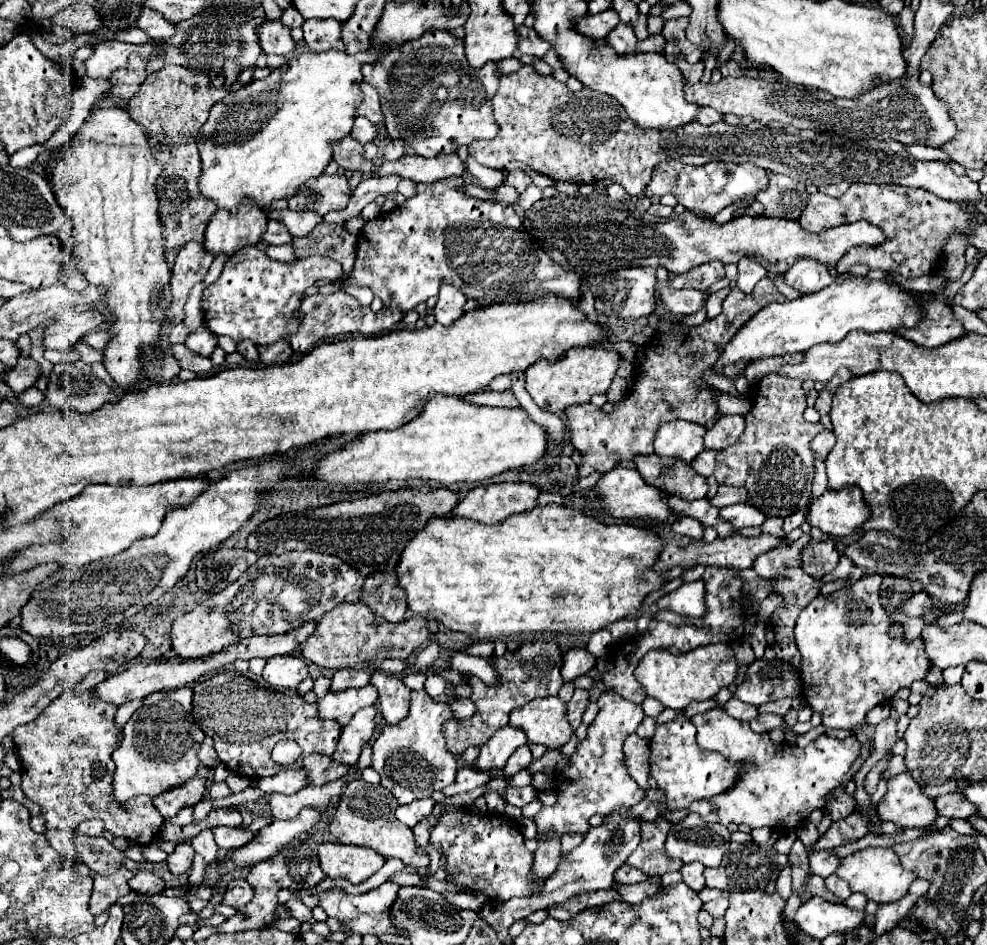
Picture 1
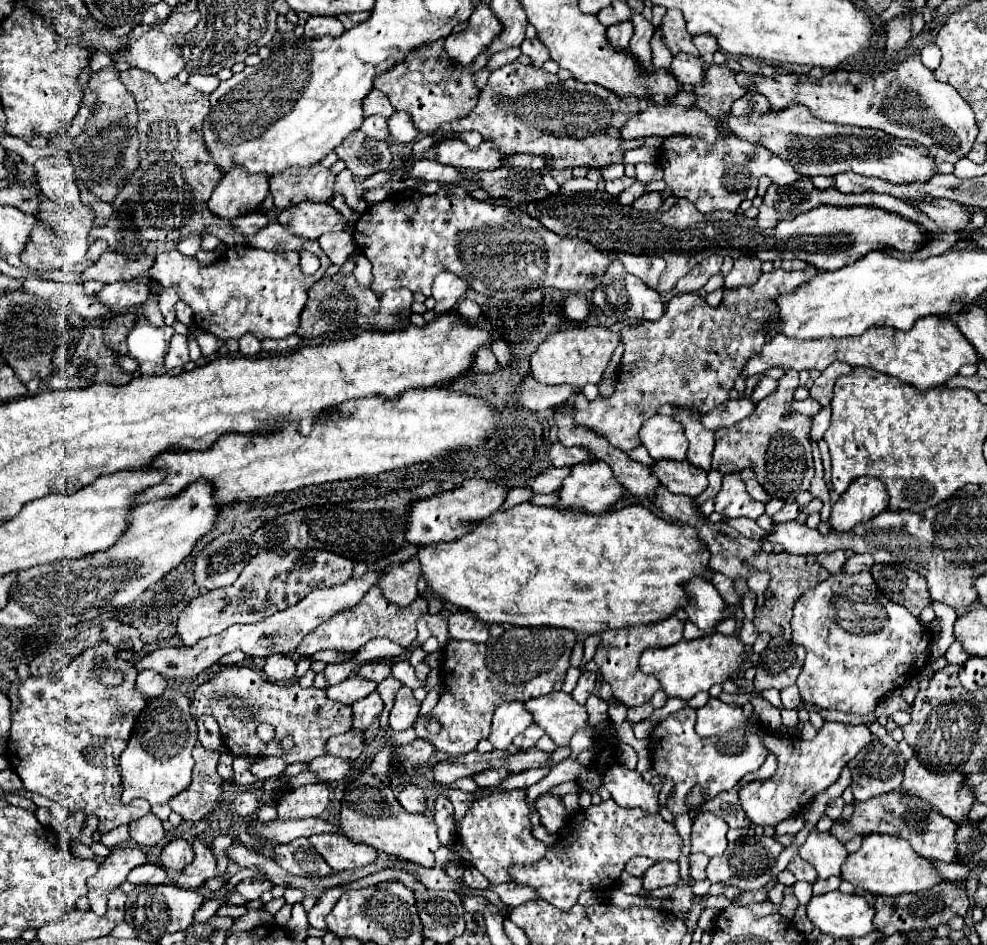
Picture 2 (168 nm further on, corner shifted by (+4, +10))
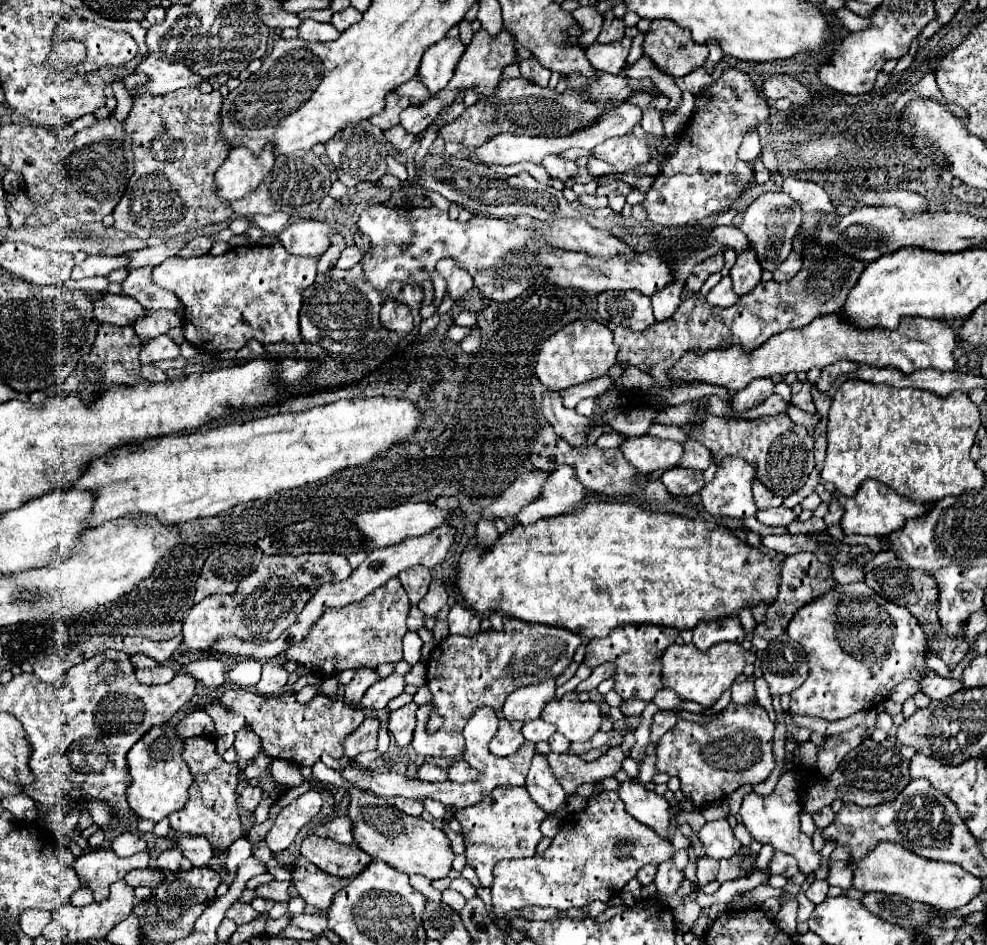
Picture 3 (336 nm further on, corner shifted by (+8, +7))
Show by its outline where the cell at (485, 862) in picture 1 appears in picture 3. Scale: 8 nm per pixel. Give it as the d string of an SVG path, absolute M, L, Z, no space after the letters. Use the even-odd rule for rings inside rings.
M497 787L489 797L483 797L477 805L461 809L455 819L461 823L461 835L465 839L465 857L469 867L475 869L481 887L493 885L493 867L507 857L533 857L541 839L539 823L545 819L545 811L539 809L529 797L525 787Z

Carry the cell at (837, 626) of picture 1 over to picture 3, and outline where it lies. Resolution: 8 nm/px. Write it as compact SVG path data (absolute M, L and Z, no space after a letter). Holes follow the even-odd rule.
M863 581L833 587L829 593L825 593L825 597L811 601L809 605L803 605L797 611L797 615L793 615L793 621L787 627L787 635L803 645L809 659L809 677L799 689L791 693L791 711L799 715L807 713L833 721L849 717L861 709L873 709L873 705L885 701L891 689L899 685L903 679L921 681L921 691L927 693L931 700L945 699L955 691L963 689L959 679L941 677L927 669L925 662L927 639L917 619L905 607L893 605L883 597L879 597Z

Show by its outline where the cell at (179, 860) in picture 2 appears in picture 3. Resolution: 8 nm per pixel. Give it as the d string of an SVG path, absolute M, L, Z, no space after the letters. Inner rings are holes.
M177 847L167 849L157 857L157 869L161 871L187 871L191 867L193 867L191 861L183 857L183 853Z

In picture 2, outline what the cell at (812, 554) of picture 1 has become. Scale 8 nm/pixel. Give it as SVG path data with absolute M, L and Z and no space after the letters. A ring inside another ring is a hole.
M835 550L835 552L825 552L825 554L817 554L817 562L821 562L831 574L841 574L843 566L845 566L845 552L843 550Z

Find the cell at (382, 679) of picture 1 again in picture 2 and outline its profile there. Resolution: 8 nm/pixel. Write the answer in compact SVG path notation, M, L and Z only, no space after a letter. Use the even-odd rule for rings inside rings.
M403 686L395 696L395 704L393 704L393 710L389 716L389 726L393 730L411 728L419 716L419 708L421 708L421 702L415 700L413 690Z

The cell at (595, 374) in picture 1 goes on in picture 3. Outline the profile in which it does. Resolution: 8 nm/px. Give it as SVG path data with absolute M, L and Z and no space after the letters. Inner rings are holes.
M589 319L573 321L543 343L537 357L535 373L549 391L561 391L571 385L585 383L605 375L607 369L615 363L615 355L617 345L613 343L613 331L607 325Z

